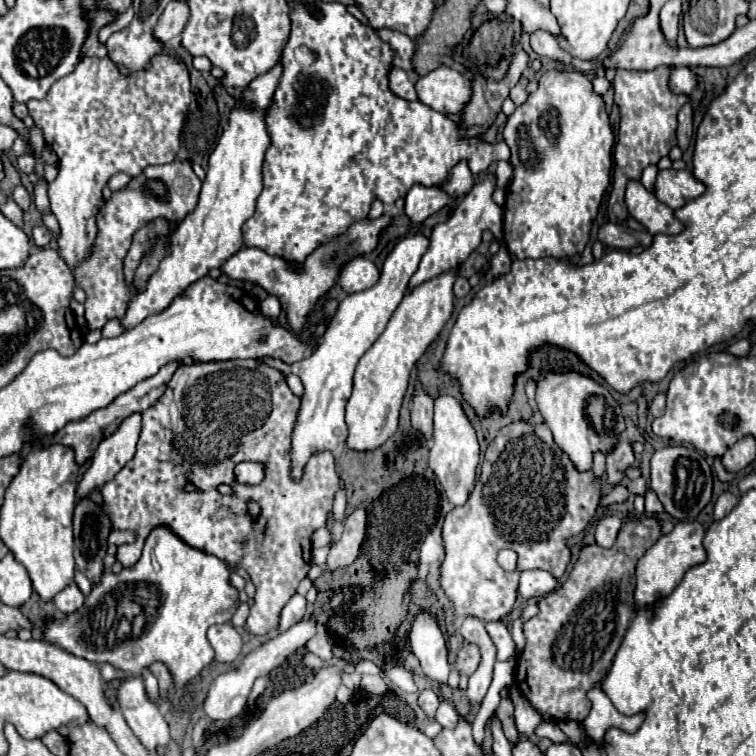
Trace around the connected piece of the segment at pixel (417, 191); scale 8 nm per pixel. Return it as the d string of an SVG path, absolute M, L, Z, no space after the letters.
M414 185L406 195L406 215L412 223L422 223L426 217L450 203L450 197L440 187Z

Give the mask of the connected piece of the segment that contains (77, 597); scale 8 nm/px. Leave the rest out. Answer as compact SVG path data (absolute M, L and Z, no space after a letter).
M76 585L66 587L64 591L60 591L54 597L54 605L58 607L58 611L62 611L64 615L70 615L74 611L78 611L84 605L84 595L80 593L80 589Z

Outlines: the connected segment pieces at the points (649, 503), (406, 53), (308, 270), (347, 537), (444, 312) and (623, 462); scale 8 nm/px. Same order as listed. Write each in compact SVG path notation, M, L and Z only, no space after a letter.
M648 489L648 493L646 493L646 513L648 513L648 515L662 515L662 513L664 513L662 503L660 503L658 497L654 495L654 491L650 491L650 489Z
M378 29L376 33L384 43L388 43L392 47L392 51L394 51L392 65L404 69L408 73L408 77L412 77L412 81L416 81L418 75L412 71L412 55L414 55L414 49L416 49L414 41L408 35L396 33L392 29Z
M382 215L376 221L370 221L370 219L356 221L344 235L340 235L334 241L318 247L304 261L304 271L290 271L290 261L286 261L282 257L272 257L272 255L268 255L268 253L264 253L262 249L256 249L256 247L242 247L228 261L224 261L224 265L220 267L220 271L224 275L228 275L230 279L244 279L244 281L258 283L268 293L276 295L280 299L280 303L282 303L282 309L286 313L286 319L288 319L290 327L296 333L300 333L302 327L304 327L304 323L306 323L308 311L336 283L336 277L338 277L340 269L344 267L344 263L348 259L354 259L354 257L360 257L364 253L370 253L376 247L376 243L378 243L378 233L384 227L388 227L390 221L392 219L388 215Z
M360 507L354 513L348 515L340 541L328 553L326 569L334 571L334 569L340 569L340 567L352 565L354 559L360 553L364 533L366 533L366 511Z
M458 267L430 281L424 281L422 285L406 293L402 303L392 313L384 333L358 361L356 375L354 375L354 391L346 407L348 447L356 451L370 451L380 447L388 437L394 435L398 427L398 411L408 387L410 371L416 367L418 359L424 355L428 345L436 339L436 335L452 315L452 307L454 307L452 285L456 277L458 277Z
M620 441L606 457L606 483L618 485L624 481L626 469L634 463L634 451L628 441Z

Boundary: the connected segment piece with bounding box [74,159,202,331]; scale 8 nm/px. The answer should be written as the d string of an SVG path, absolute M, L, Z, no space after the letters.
M172 161L166 165L148 165L144 173L130 179L130 183L122 191L114 191L110 199L104 201L104 205L98 211L98 235L92 245L90 257L86 257L76 269L74 269L74 283L86 291L86 321L88 329L100 329L110 319L124 317L130 299L136 293L144 291L144 285L148 283L148 277L158 269L158 263L170 253L168 249L168 237L156 237L152 249L144 253L132 285L124 281L124 257L130 249L134 233L152 223L154 219L162 217L174 225L180 225L182 219L194 211L200 195L200 179L194 175L190 161Z

